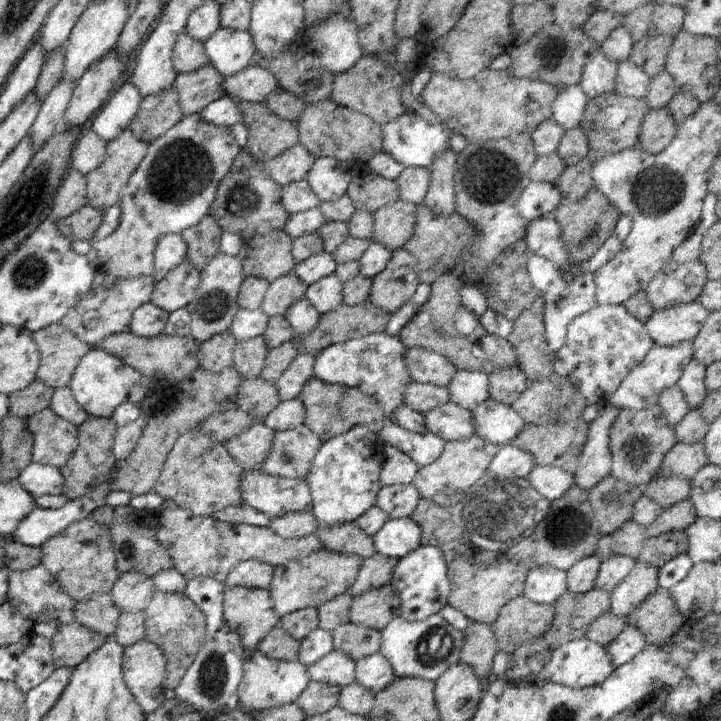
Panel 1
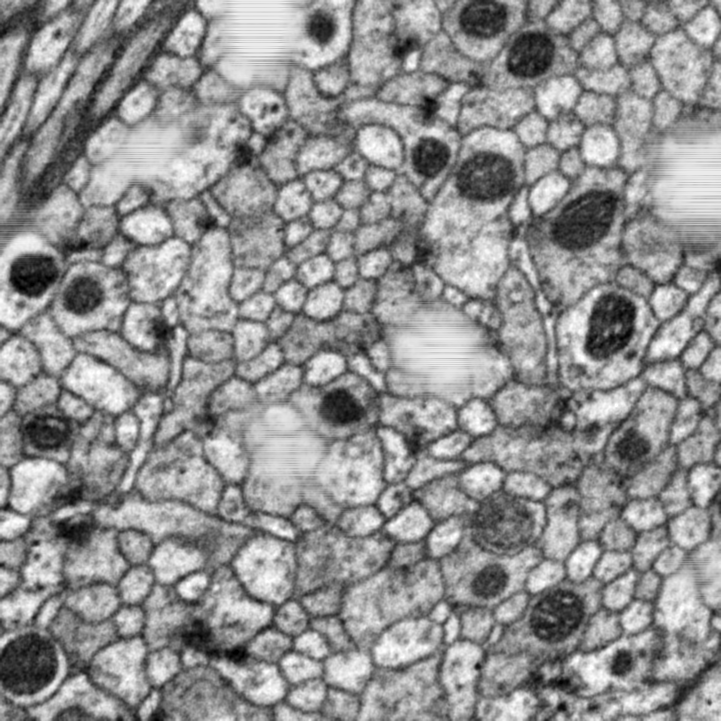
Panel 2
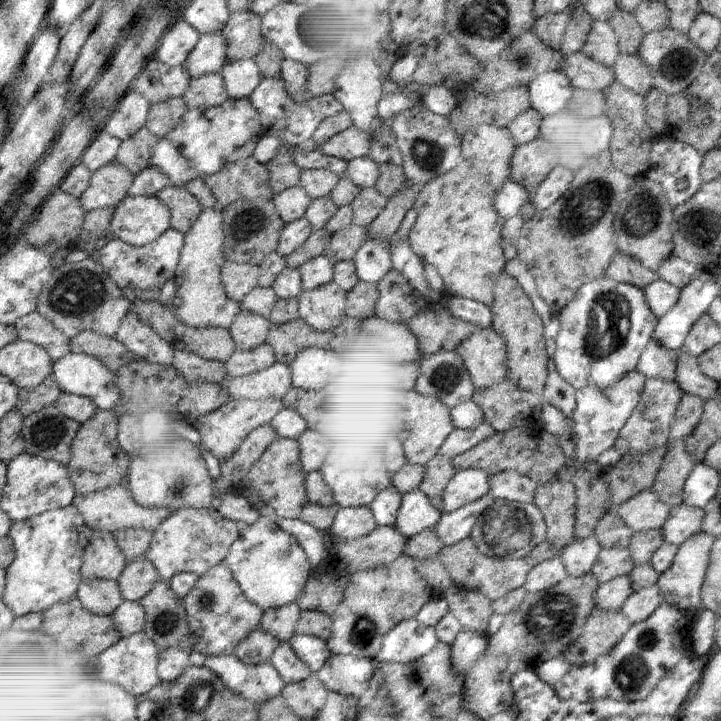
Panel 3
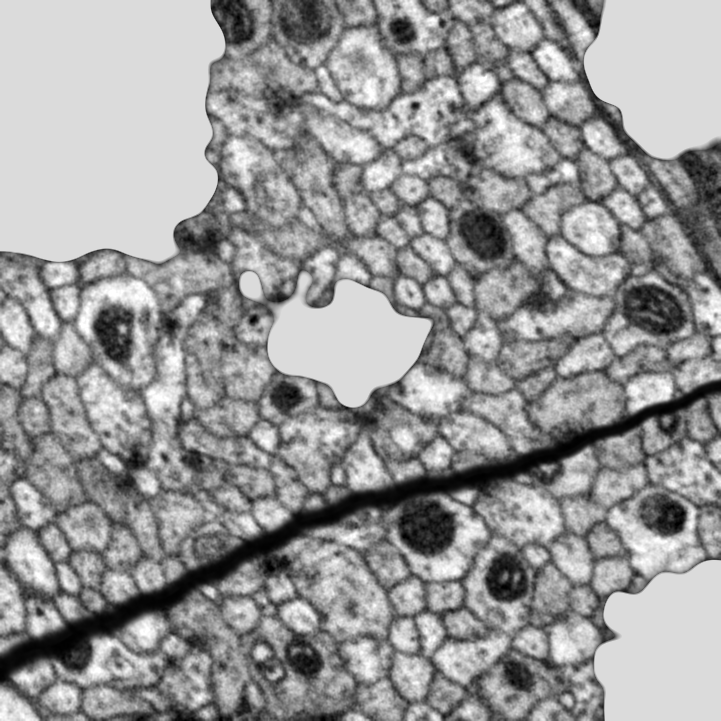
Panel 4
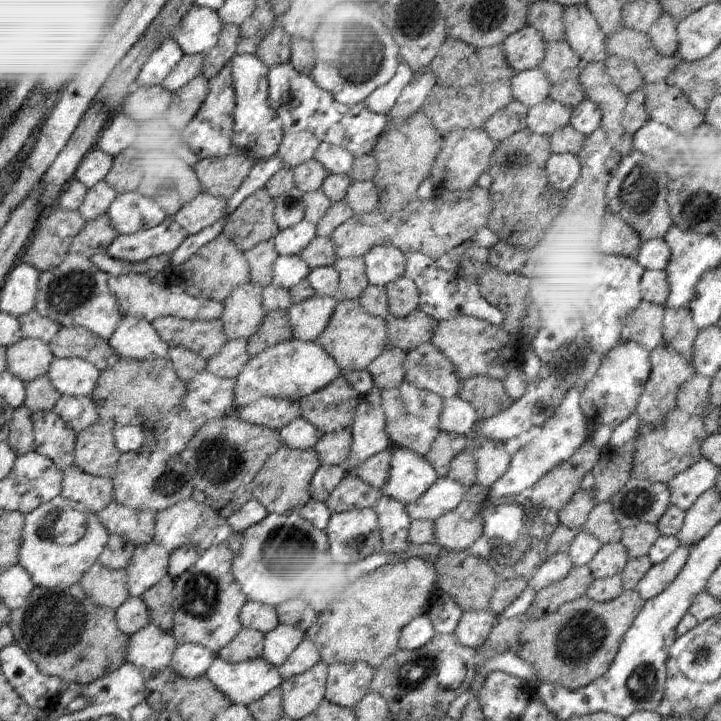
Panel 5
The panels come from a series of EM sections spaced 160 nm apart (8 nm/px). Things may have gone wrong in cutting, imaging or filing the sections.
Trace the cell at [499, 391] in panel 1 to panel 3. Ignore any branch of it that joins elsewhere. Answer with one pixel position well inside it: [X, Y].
[484, 354]

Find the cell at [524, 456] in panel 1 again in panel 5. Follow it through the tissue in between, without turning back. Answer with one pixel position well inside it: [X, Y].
[444, 495]

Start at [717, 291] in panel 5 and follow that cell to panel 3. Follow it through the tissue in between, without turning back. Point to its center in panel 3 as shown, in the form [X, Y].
[705, 334]

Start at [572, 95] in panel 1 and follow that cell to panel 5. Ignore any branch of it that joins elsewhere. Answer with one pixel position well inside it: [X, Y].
[529, 88]

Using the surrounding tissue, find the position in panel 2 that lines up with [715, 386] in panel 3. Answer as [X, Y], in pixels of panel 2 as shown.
[715, 386]

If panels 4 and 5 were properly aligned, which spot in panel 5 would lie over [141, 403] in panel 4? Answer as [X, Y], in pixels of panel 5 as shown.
[584, 389]

